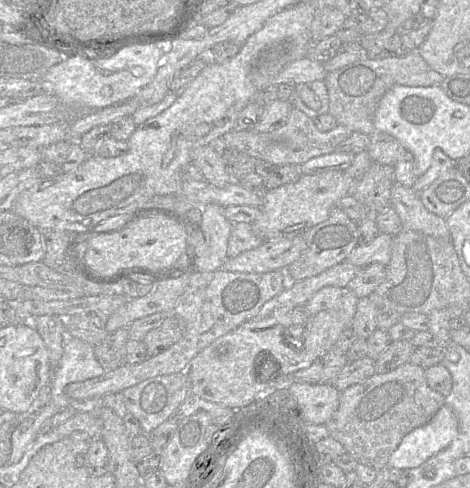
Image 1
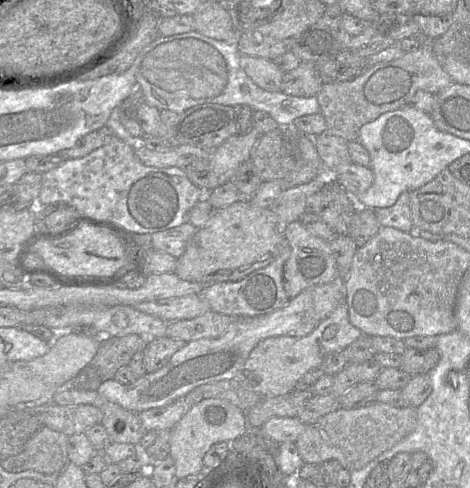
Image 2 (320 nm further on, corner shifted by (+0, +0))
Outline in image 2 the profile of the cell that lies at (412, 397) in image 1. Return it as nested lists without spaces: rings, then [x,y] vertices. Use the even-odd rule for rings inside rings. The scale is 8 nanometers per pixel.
[[[374,402],[368,406],[337,408],[314,422],[305,424],[305,429],[294,442],[304,463],[322,464],[336,460],[348,471],[364,467],[368,462],[390,449],[406,437],[417,424],[414,407],[395,407]]]

